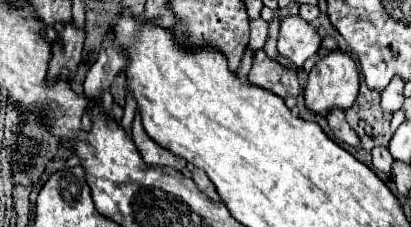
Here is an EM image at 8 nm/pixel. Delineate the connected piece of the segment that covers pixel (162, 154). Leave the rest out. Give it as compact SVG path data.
M140 115L134 117L134 123L132 123L132 141L136 143L142 159L148 163L148 165L158 165L158 167L174 167L178 171L182 171L186 167L186 159L182 157L176 157L172 155L168 149L160 147L156 141L152 141L144 127L142 127L142 121L140 121Z

